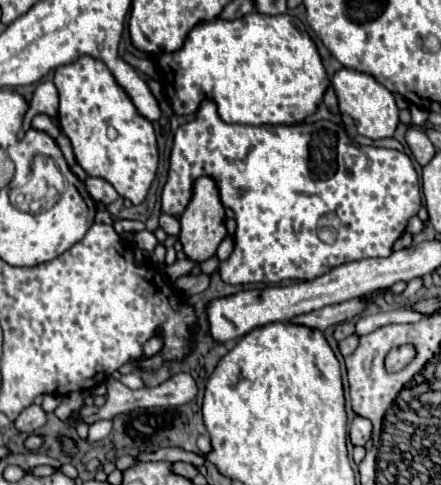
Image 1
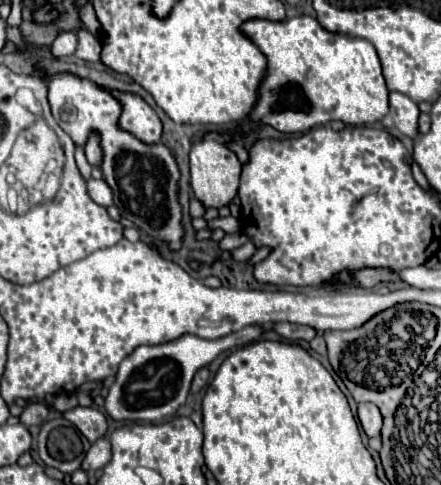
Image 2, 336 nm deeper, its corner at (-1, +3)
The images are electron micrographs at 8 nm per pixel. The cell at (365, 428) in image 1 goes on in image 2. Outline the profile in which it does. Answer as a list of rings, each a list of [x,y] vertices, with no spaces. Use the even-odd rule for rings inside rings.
[[[358,404],[358,418],[360,418],[360,424],[362,424],[366,436],[372,438],[372,436],[380,434],[382,416],[380,416],[378,406],[374,406],[374,404]]]

